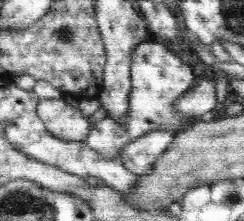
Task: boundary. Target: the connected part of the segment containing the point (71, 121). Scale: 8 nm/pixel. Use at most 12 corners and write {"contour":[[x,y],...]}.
{"contour":[[64,99],[37,107],[59,141],[85,142],[92,129],[80,109]]}

